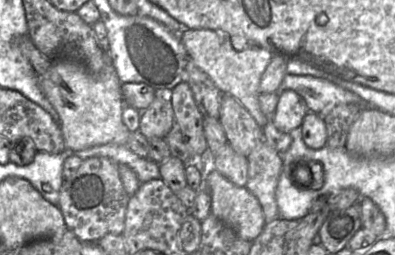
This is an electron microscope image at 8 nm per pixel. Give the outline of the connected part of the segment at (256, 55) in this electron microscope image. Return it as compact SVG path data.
M187 29L178 34L186 55L213 81L223 95L238 100L262 128L271 119L260 108L259 86L262 75L273 58L265 48L243 42L242 38L231 37L223 31L211 29Z

